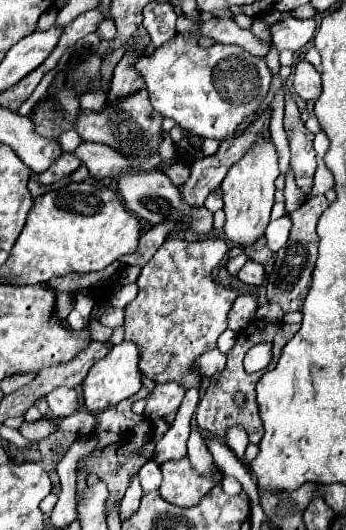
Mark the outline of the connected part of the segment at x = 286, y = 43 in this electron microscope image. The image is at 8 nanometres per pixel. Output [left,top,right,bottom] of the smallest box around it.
[270,19,316,51]

